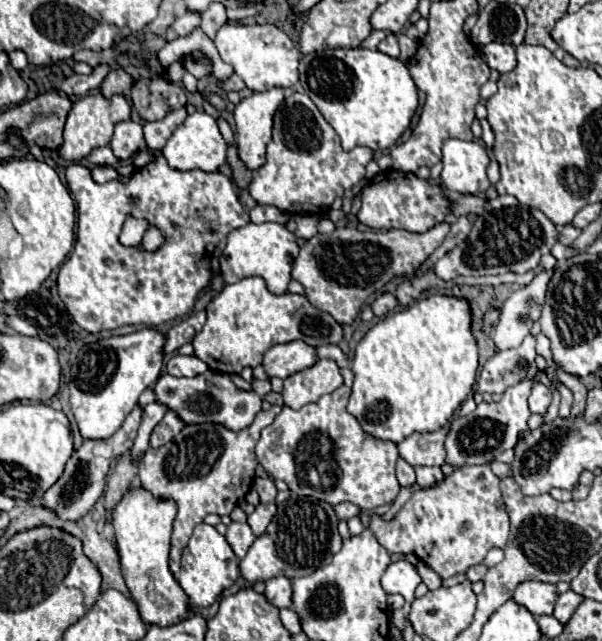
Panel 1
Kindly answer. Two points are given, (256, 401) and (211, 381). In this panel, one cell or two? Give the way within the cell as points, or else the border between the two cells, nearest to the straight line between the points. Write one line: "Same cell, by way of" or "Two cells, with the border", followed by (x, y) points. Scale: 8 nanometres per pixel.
Same cell, by way of (235, 399)

